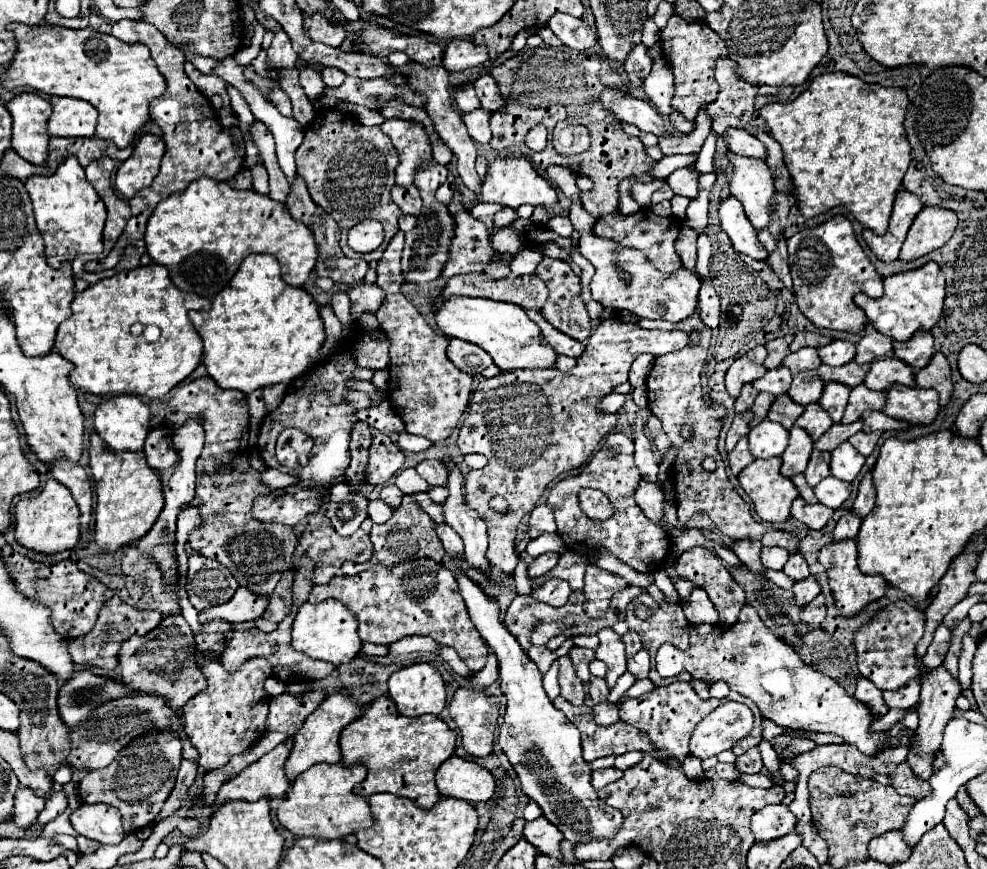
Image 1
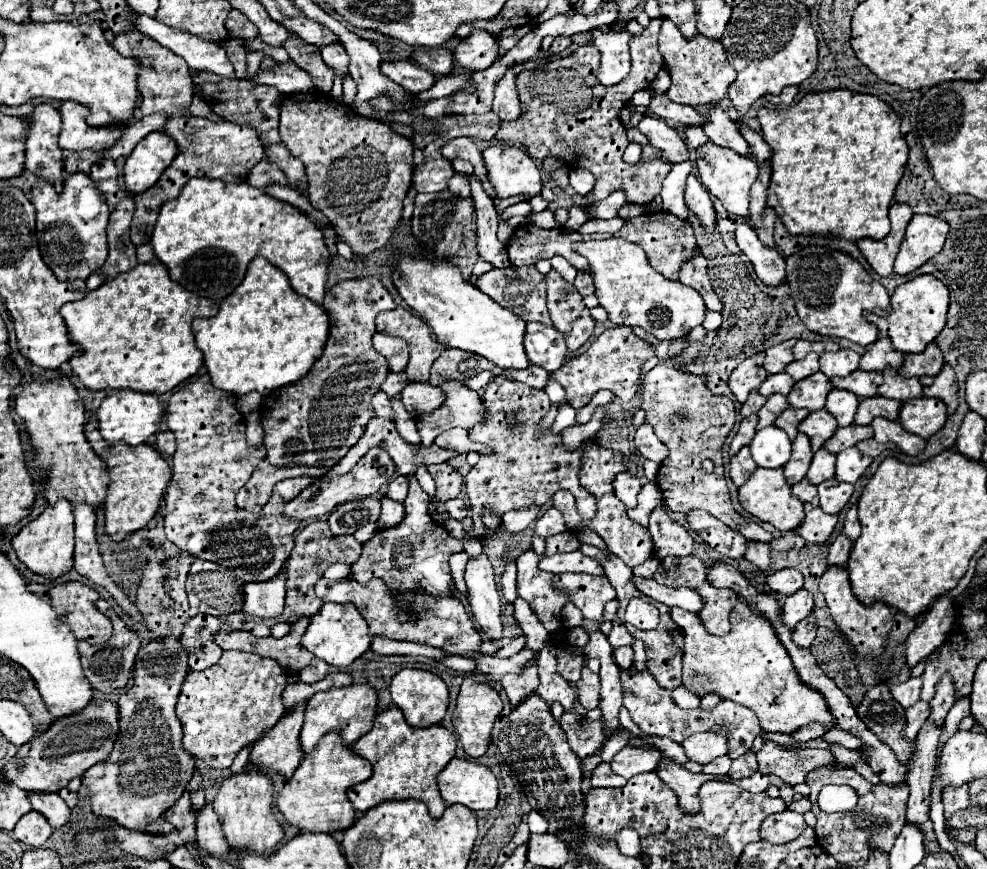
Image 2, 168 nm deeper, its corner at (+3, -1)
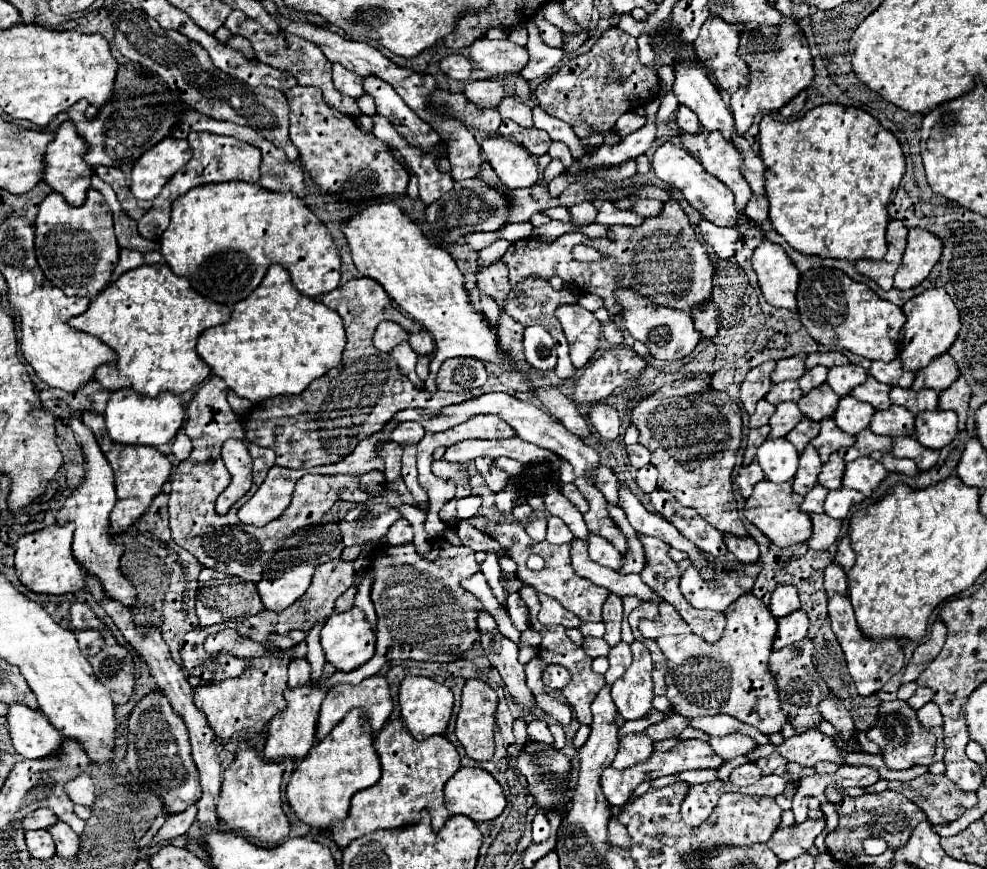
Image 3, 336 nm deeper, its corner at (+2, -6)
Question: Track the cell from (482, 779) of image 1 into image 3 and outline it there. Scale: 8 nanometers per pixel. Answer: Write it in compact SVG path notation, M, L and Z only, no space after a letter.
M461 767L445 783L445 805L451 815L465 815L481 823L503 813L505 795L491 773L479 767Z

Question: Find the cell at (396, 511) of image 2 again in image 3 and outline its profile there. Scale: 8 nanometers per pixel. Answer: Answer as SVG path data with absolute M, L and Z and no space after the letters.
M407 519L397 521L393 529L389 529L389 537L385 537L385 543L389 545L407 545L413 541L413 527L409 525Z

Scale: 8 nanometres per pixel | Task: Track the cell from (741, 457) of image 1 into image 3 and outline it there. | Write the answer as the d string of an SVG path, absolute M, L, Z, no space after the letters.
M753 461L751 465L741 467L741 469L739 469L739 475L737 475L737 485L739 485L739 489L741 489L741 495L743 495L745 499L749 499L751 493L753 493L753 487L755 487L759 481L763 481L763 479L765 479L765 475L763 475L759 463Z

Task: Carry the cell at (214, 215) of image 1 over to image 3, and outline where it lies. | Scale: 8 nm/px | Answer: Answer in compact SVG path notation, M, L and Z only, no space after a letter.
M241 181L201 185L179 197L173 203L171 225L161 237L161 255L175 275L187 277L191 281L197 293L229 307L233 307L259 287L271 263L283 265L289 271L293 285L303 295L313 299L333 291L341 279L341 255L337 251L337 245L333 243L327 227L295 193L275 193L255 183Z

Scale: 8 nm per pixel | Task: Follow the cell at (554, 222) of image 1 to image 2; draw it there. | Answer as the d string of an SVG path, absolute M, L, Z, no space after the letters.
M542 210L538 214L532 214L530 222L536 224L536 226L540 226L540 228L548 228L548 230L550 228L558 228L558 224L554 220L554 212L550 212L550 210Z

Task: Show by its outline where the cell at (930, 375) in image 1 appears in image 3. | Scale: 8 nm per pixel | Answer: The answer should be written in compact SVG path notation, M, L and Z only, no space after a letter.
M959 377L949 389L939 393L939 409L951 409L959 415L959 429L965 431L967 423L967 411L969 411L969 399L971 399L971 387L963 377Z

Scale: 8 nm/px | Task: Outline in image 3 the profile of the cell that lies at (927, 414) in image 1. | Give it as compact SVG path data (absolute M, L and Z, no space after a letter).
M937 411L937 413L919 413L915 417L915 435L921 445L927 449L943 449L957 435L957 413Z

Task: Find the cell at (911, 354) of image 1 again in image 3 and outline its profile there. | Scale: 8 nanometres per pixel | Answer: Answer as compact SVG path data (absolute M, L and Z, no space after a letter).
M941 355L937 361L931 361L925 369L921 369L921 373L917 373L913 389L921 391L921 389L935 389L935 391L943 391L947 389L953 381L957 381L959 377L959 369L957 363L951 355Z

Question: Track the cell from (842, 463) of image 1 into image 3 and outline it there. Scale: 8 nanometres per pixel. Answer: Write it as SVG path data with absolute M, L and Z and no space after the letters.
M859 457L857 461L847 463L843 485L871 497L873 491L879 487L879 483L887 479L887 475L889 471L879 461L871 457Z

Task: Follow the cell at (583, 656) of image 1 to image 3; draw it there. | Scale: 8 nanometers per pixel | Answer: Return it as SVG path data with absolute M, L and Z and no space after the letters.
M549 665L543 673L543 683L551 689L563 689L565 683L569 683L569 673L561 665L557 665L557 667Z

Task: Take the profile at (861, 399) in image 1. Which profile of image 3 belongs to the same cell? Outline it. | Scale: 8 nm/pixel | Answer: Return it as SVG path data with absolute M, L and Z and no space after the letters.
M891 405L889 409L877 411L873 415L869 429L877 435L889 435L889 437L913 435L915 433L915 415L909 413L905 407Z

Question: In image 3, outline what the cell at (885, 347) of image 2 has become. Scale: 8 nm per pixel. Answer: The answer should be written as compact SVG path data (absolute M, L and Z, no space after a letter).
M895 359L891 363L881 363L881 361L875 361L871 365L871 371L869 375L873 375L877 381L881 383L889 383L891 387L899 385L899 387L911 387L913 381L915 381L915 375L905 371L903 365L901 365L901 359Z

